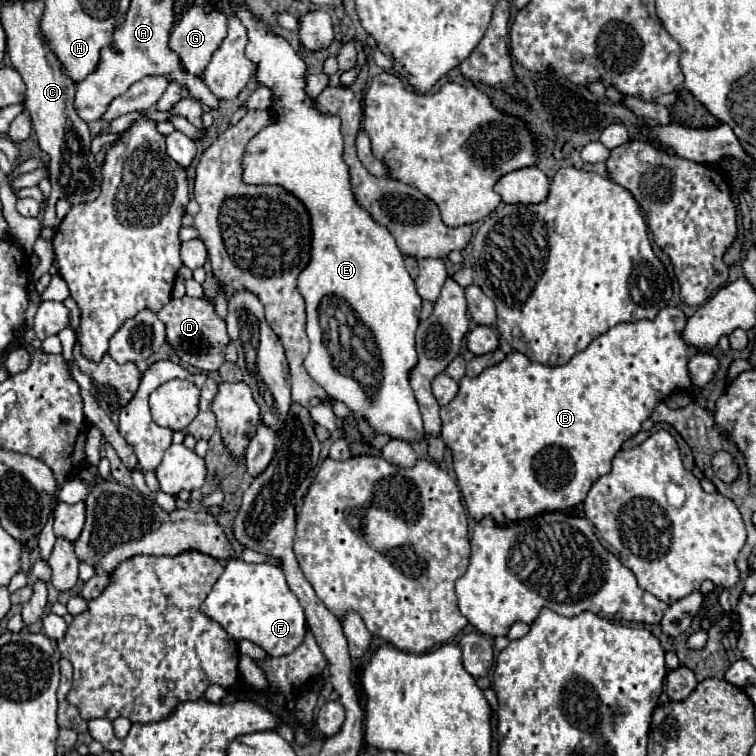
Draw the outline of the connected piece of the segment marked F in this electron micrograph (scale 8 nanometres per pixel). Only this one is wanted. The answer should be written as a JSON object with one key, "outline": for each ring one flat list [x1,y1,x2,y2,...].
{"outline":[[228,560,222,576,202,602,202,612,218,622,234,640,250,640,270,656,294,652,306,634,304,610,286,584,284,572,270,564]]}

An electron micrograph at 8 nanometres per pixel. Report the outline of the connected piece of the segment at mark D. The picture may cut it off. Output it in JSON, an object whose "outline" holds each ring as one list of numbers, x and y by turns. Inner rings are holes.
{"outline":[[172,298,160,312,158,318,166,324,168,330,168,342,170,346,178,352,182,364,190,370,198,370,198,372,216,372,222,362,224,362,224,350,226,344,230,342,228,334,226,334,226,322,222,318,218,318,218,314,214,312,214,306,210,302,206,302,204,298]]}

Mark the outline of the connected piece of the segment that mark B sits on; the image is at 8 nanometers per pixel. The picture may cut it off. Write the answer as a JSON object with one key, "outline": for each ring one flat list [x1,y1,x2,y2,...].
{"outline":[[668,306,662,308,658,312,658,316,654,320,636,320,636,322,624,322,618,324,614,328,610,328,606,334,598,336,584,352,576,354,568,364,562,366,544,366,538,362,532,362,528,356,524,356,522,352,510,352,502,362,486,368,480,376,476,378,468,378,462,376,458,382,458,394,454,396,454,400,444,406,440,410,442,416,442,440,444,444,452,450,452,458,454,458,454,472,458,478,458,486,460,492,464,496,466,508,470,512,470,516,480,522,484,516,492,516,492,520,496,520,496,524,512,524,518,520,524,520,528,516,536,516,542,512,562,512,566,508,572,508,576,504,580,504,590,486,604,474,610,472,612,468,612,458,616,456,616,452,622,448,622,444,626,440,630,440,634,434,640,432,642,422,652,414,656,402,668,398,674,392,682,392,682,390,690,390,692,394,700,392,700,388,692,386,690,380,690,372,688,372,688,360,698,354,698,350,694,346,690,346,684,338,682,338,682,330,686,324,686,316,678,306]]}

